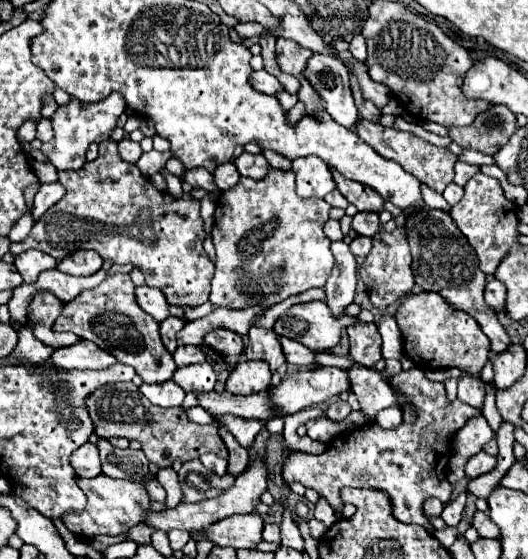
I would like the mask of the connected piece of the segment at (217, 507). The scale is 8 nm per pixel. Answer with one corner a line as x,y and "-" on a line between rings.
261,457
253,459
251,465
235,479
235,485
229,487
227,491
223,491
221,495
217,495
215,499
207,499
203,503
195,503
195,505
177,505
175,509
163,509
163,511
155,511
151,513
151,517
147,517
147,521
143,521
145,525
153,527
153,529
161,529
165,533
169,533
171,529
185,529
189,533
199,531
219,519
225,519
229,515
235,513
253,513
255,505
261,501
261,495
267,491
267,467
265,461

